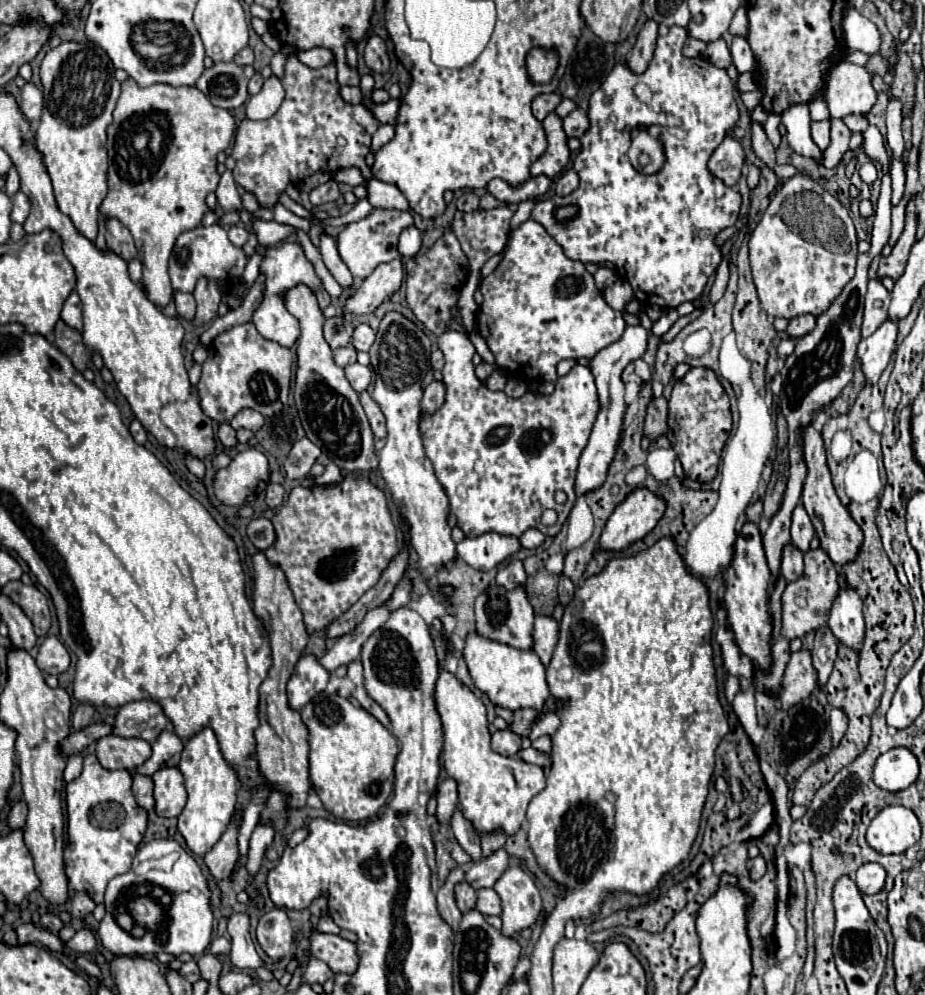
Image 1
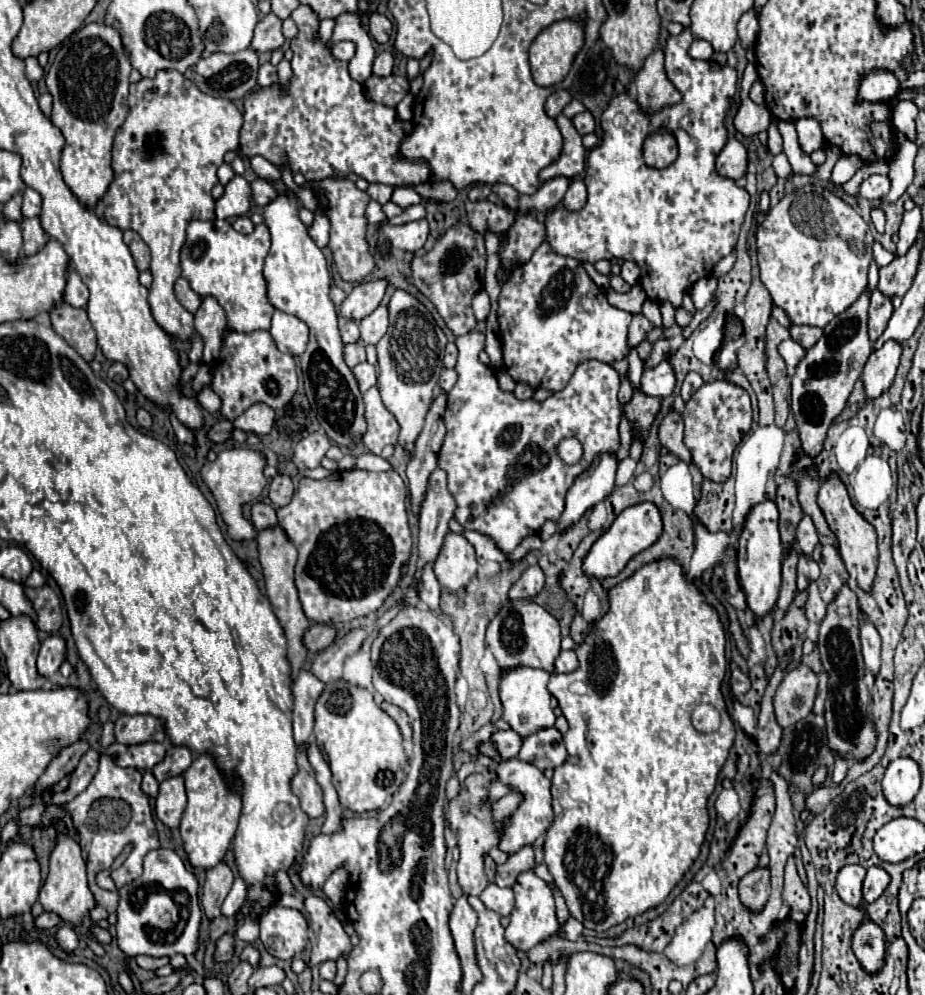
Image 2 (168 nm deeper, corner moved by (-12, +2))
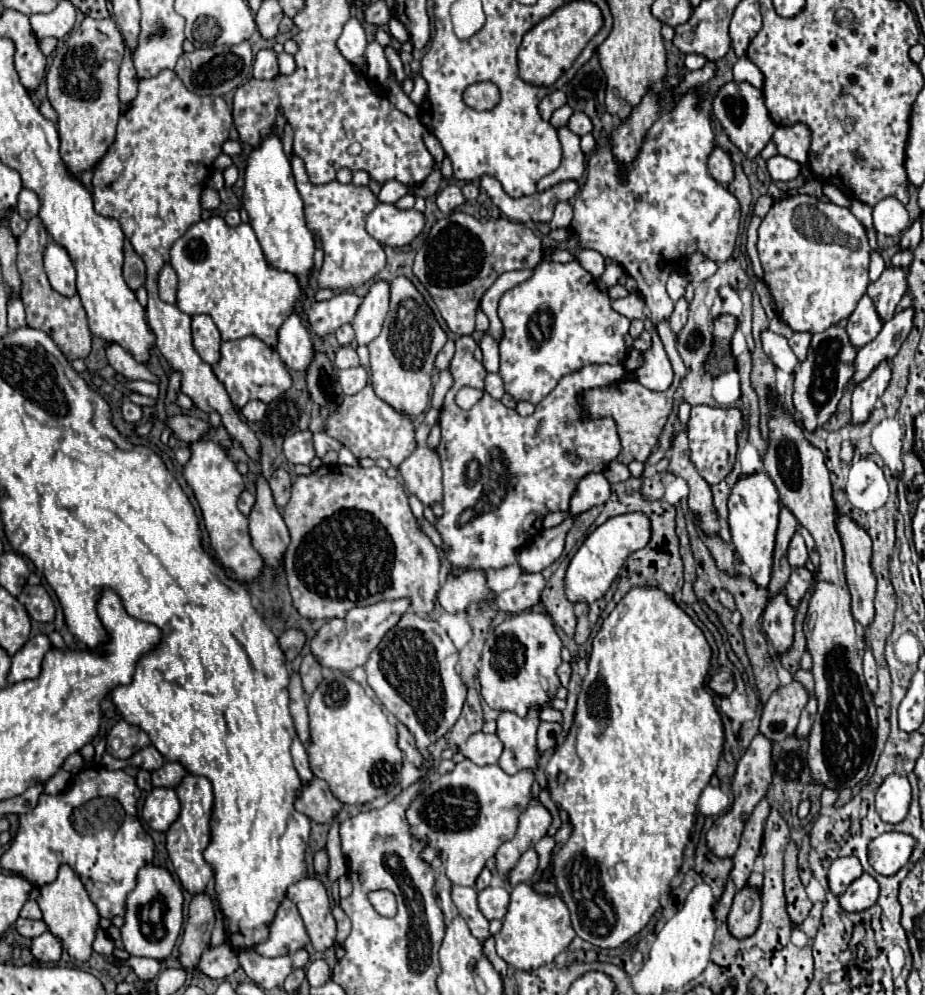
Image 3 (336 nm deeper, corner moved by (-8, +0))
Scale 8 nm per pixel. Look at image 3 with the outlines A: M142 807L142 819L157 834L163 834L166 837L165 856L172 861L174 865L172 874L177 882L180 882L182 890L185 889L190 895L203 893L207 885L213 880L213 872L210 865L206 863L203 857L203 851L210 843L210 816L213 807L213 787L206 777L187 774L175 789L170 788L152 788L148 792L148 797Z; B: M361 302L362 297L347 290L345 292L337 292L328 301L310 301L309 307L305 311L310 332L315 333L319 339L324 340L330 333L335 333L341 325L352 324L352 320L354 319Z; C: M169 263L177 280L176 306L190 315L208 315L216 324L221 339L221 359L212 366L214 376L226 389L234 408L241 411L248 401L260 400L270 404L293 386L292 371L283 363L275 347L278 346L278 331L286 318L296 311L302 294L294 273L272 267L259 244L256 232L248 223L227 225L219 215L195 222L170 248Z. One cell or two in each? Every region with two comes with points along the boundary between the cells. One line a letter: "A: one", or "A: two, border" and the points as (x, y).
A: two, border (175, 790), (180, 807), (179, 813), (163, 834)
B: one
C: two, border (223, 341), (250, 335), (263, 340), (274, 349)

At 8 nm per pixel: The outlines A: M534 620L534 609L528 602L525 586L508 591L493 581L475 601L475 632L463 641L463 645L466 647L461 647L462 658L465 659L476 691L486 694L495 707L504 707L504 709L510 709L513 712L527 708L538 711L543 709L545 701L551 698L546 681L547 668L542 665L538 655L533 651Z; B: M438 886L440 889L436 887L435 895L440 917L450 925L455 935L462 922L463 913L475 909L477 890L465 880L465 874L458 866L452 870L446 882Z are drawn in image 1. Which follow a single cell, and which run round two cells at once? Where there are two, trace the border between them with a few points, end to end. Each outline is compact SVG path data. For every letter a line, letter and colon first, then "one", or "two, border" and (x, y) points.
A: two, border (475, 632), (487, 639), (508, 644), (513, 648), (532, 650)
B: two, border (464, 880), (461, 880), (454, 888), (455, 903), (462, 913)

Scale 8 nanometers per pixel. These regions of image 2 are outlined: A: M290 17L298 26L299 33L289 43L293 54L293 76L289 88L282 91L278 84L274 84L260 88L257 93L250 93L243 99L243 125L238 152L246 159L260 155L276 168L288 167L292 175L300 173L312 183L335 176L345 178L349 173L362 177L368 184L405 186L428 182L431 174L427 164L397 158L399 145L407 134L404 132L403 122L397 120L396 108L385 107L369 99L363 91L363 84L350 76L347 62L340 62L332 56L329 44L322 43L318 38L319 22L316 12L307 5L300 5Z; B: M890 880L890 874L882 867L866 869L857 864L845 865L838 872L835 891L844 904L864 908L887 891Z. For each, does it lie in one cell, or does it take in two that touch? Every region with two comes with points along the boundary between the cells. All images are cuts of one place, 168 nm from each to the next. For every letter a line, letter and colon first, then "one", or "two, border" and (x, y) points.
A: one
B: two, border (867, 869), (861, 886), (862, 898), (867, 903)

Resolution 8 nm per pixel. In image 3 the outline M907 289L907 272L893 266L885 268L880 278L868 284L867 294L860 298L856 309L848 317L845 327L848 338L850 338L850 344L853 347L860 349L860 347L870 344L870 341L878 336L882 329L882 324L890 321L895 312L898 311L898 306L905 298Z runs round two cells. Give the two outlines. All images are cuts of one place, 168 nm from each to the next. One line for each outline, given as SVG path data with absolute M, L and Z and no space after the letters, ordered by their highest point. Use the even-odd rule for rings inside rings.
M893 266L885 268L880 278L868 284L867 294L883 323L894 317L907 294L907 289L907 272Z
M868 294L863 295L846 323L845 329L850 338L850 344L857 349L870 344L870 341L880 333L882 324L883 321L878 317L872 299Z

